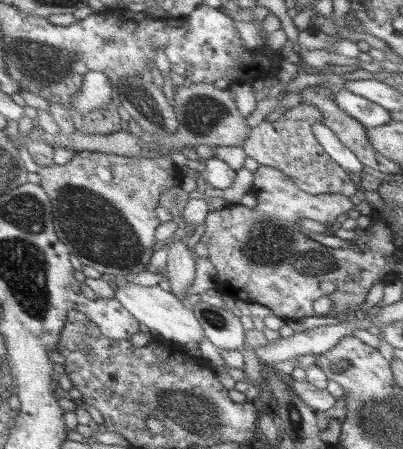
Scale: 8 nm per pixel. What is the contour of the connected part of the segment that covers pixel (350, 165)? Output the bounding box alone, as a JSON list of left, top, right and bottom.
[312,121,364,175]

